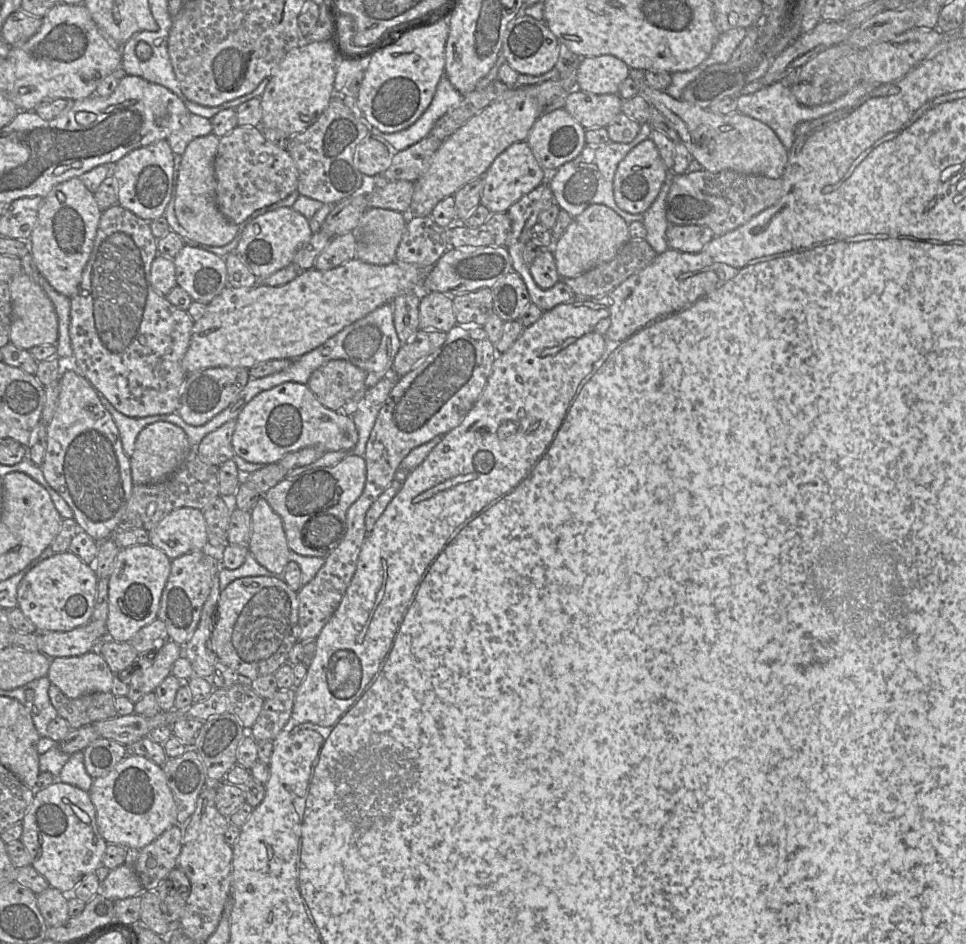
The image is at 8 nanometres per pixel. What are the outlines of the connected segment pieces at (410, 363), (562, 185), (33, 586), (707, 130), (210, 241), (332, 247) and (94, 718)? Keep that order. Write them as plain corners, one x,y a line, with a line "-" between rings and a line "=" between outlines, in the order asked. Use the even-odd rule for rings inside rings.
419,329
407,343
401,345
392,364
392,373
396,378
404,376
439,348
446,337
447,333
443,331
=
649,123
641,124
637,136
629,143
609,141
607,143
586,144
576,158
548,174
546,181
543,182
550,186
555,203
560,209
567,211
572,218
592,204
603,204
614,210
628,224
634,221
642,222
644,213
631,214
617,206
614,200
613,180
620,161
640,142
649,138
652,128
=
69,550
55,553
23,577
17,590
17,607
35,625
37,631
70,631
91,620
97,597
98,580
93,565
86,564
=
646,80
636,81
639,95
655,106
677,131
680,140
704,170
709,172
733,171
743,174
764,175
778,179
783,177
789,151
777,134
765,123
742,114
715,114
695,104
675,99
665,91
651,87
=
209,134
193,139
186,147
179,166
174,210
179,224
192,240
214,247
230,243
238,232
238,225
219,211
216,203
214,163
219,145
216,135
=
355,232
335,236
317,257
314,268
320,271
333,269
355,258
355,251
=
51,684
48,694
58,715
68,722
71,729
118,716
115,707
116,697
111,692
68,698
57,686

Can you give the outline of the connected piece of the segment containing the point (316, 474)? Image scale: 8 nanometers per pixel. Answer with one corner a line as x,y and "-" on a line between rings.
348,452
333,466
309,469
293,478
284,477
262,497
280,516
290,550
325,559
345,536
347,511
362,494
365,482
365,459

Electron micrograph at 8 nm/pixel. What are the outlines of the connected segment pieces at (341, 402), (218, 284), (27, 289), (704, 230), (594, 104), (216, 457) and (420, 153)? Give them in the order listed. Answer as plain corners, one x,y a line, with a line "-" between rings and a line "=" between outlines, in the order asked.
331,360
317,368
307,386
326,408
351,416
367,391
366,373
346,360
=
184,245
172,260
175,264
177,285
185,290
193,301
207,305
227,286
226,263
221,256
=
23,271
15,275
8,284
12,299
10,343
24,350
34,346
55,345
58,338
58,319
55,308
44,290
=
669,225
666,230
668,247
686,253
697,253
707,245
715,235
707,226
=
576,88
563,108
585,129
606,128
622,112
622,101
619,94
596,95
=
230,420
215,431
207,434
195,448
199,458
205,463
219,467
235,455
232,436
236,420
=
428,135
427,137
411,145
410,147
396,152
396,154
392,157
390,167
385,172
383,172
382,175
374,177
382,177
389,182
400,180
414,182
428,170
432,158
434,157
441,144
441,140

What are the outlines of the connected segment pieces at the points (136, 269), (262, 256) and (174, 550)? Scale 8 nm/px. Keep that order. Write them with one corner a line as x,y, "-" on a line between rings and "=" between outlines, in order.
115,204
103,210
101,213
93,248
84,267
78,291
70,298
69,335
73,355
81,370
81,375
84,376
98,392
102,393
118,412
132,418
177,413
180,407
180,397
184,383
188,376
183,367
183,358
190,344
194,321
187,311
180,310
173,306
165,296
159,294
152,286
150,271
152,262
157,255
157,239
152,234
149,222
136,216
130,210
=
282,207
253,219
244,229
235,252
258,280
293,263
296,253
312,237
312,231
302,214
292,207
=
190,507
171,511
149,531
149,539
171,560
204,549
208,536
203,511

